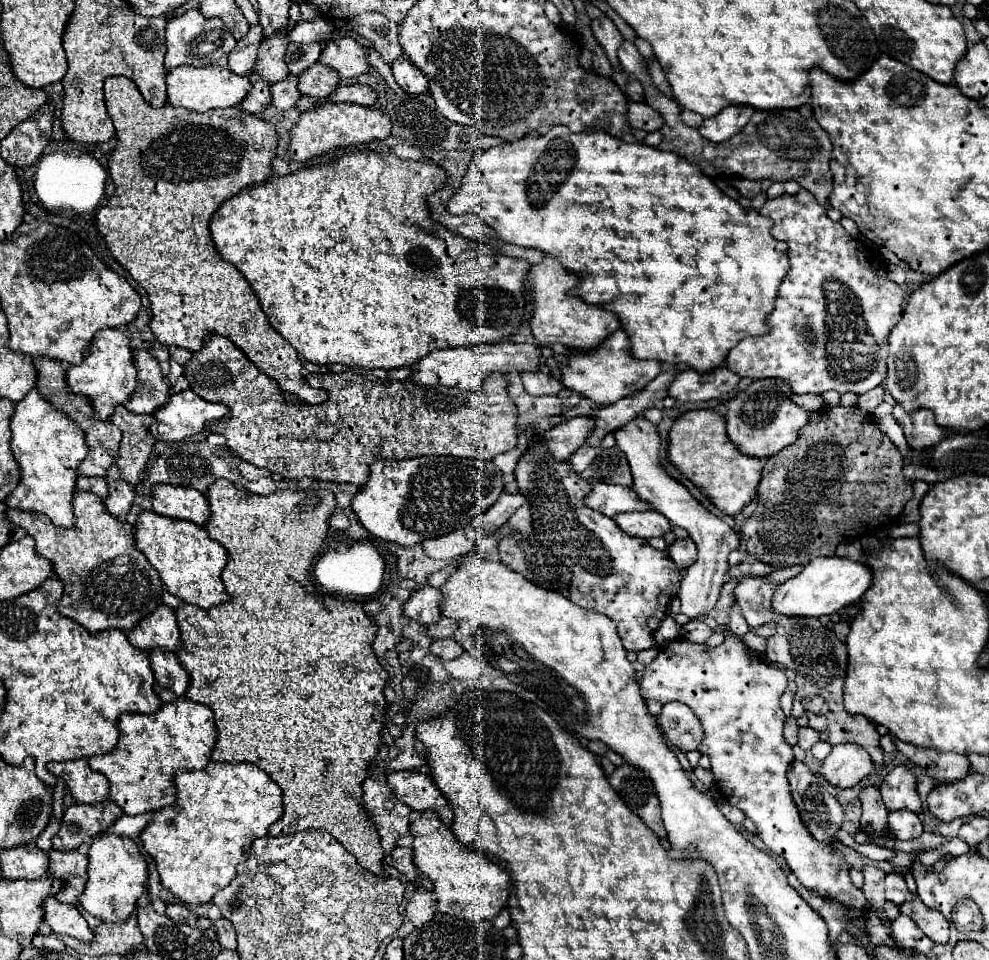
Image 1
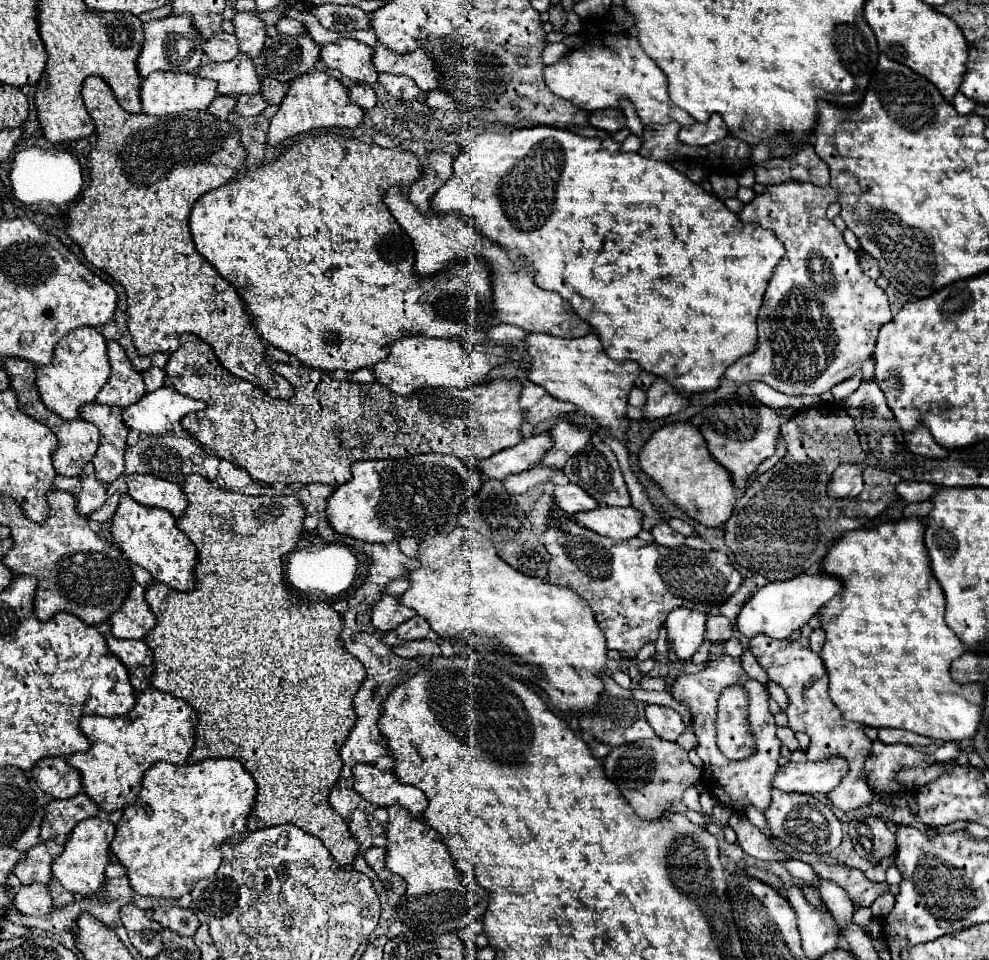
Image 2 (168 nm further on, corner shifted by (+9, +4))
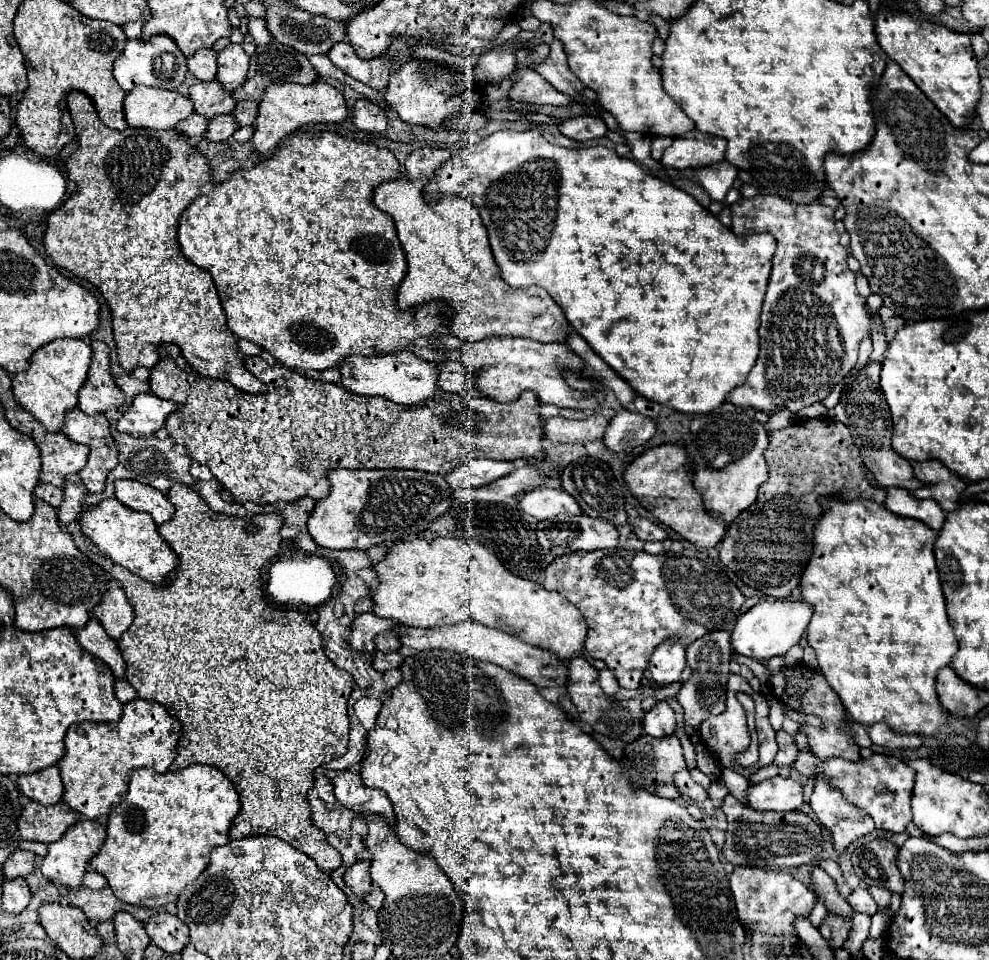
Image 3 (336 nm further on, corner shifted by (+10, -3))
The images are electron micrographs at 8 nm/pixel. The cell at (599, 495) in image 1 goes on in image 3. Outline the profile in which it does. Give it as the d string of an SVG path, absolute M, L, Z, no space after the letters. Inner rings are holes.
M539 487L523 493L519 499L519 509L535 519L549 519L559 513L571 513L579 515L581 507L577 501L565 493L563 489L549 489L549 487Z

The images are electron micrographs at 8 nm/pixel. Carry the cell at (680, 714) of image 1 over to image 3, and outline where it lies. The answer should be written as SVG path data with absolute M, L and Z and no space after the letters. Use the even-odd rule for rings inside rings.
M657 701L651 711L645 713L643 733L653 737L665 737L675 731L675 711L667 701Z

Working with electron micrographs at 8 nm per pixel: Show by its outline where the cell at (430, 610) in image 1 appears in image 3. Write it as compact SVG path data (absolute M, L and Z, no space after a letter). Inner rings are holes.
M363 613L353 621L353 627L349 631L349 645L357 653L373 653L373 637L377 633L393 629L397 623L391 619L381 619L373 613Z

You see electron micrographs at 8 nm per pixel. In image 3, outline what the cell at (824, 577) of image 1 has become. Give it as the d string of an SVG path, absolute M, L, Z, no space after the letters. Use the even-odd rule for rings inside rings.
M765 599L751 607L747 613L739 615L735 627L731 631L731 647L735 653L753 657L759 661L767 661L775 655L785 655L793 645L799 643L811 621L811 607L803 601L773 601Z

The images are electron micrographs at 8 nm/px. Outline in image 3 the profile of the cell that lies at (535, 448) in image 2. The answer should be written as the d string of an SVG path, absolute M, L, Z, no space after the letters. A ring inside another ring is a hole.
M471 459L469 463L455 467L445 475L445 481L451 489L467 489L467 487L483 487L491 481L505 477L515 469L513 461L489 461L489 459Z

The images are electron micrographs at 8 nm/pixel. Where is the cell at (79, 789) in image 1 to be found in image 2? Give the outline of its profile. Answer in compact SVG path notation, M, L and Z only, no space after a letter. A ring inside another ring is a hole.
M62 756L42 758L32 770L32 778L38 782L40 790L44 790L46 794L50 794L54 798L74 798L82 792L80 772L76 768L72 768L68 764L68 760Z

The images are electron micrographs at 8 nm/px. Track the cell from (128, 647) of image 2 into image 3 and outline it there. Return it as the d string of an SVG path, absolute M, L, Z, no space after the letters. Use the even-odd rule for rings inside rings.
M93 617L93 621L89 621L89 625L85 625L85 629L81 629L81 631L77 629L75 637L77 637L77 643L85 651L89 651L95 657L99 657L101 661L105 661L115 677L125 677L125 661L119 653L119 647L115 645L113 639L107 637L105 629L101 627L101 623L95 617Z

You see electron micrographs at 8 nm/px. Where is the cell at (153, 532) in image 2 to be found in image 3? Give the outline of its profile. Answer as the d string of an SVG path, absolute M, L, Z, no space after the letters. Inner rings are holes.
M103 499L101 503L87 507L79 521L83 535L87 535L101 553L149 583L161 583L177 567L177 555L157 533L157 525L151 521L149 513L131 511L117 499Z

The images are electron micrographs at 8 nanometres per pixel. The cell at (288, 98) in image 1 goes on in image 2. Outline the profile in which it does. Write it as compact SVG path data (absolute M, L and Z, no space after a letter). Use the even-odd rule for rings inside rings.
M262 92L258 94L242 94L236 96L236 112L240 112L242 116L258 116L264 112L264 108L268 106L266 98L262 98Z

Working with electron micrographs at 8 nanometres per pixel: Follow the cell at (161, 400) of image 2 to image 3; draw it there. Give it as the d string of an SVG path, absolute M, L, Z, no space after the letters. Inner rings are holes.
M141 393L133 397L131 407L117 423L117 431L133 437L153 435L165 425L165 419L177 409L177 403L155 397L153 393Z

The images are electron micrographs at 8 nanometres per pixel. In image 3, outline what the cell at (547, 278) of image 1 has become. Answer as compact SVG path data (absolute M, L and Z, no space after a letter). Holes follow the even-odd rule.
M401 173L397 179L383 181L373 189L373 203L393 217L407 259L407 275L397 289L397 307L407 311L437 299L449 303L453 317L447 329L463 341L509 335L541 343L565 343L571 327L559 305L539 287L509 287L499 277L489 241L481 237L485 225L477 209L461 197L437 197L435 203L427 203L429 199L423 193L427 181L427 177L407 179Z

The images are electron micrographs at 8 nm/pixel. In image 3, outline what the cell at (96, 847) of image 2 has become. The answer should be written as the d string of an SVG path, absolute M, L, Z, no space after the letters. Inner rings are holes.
M79 819L75 825L65 831L65 835L53 843L47 845L47 855L41 861L41 873L55 885L65 885L65 887L81 887L85 867L89 865L91 857L97 853L97 849L103 845L105 839L105 825L99 821L91 819Z

